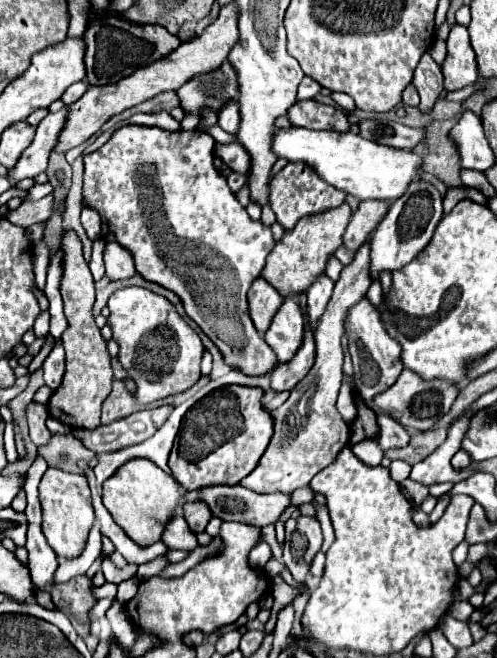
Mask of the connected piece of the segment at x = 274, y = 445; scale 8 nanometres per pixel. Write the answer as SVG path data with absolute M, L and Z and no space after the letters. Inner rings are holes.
M364 243L350 265L346 265L340 273L338 283L334 285L332 299L322 315L322 321L316 329L316 361L308 375L290 391L290 397L284 401L282 407L274 409L270 415L274 419L274 435L270 439L270 447L266 447L258 467L242 479L242 485L256 491L256 493L292 493L298 487L310 483L310 479L328 467L334 461L334 455L342 451L342 447L350 441L350 427L342 419L336 409L338 389L342 385L342 335L346 327L346 311L362 299L370 287L370 245Z

